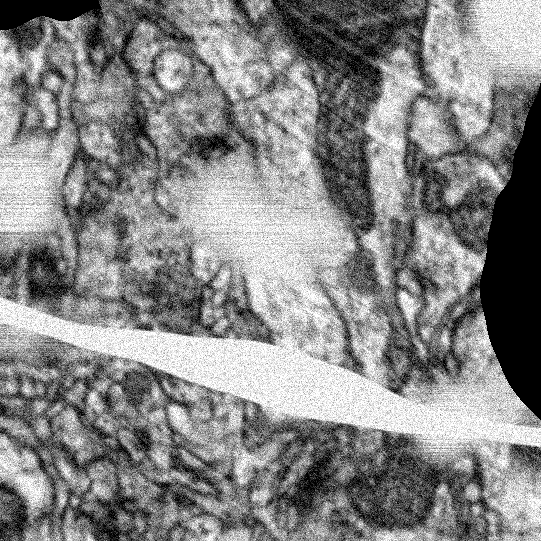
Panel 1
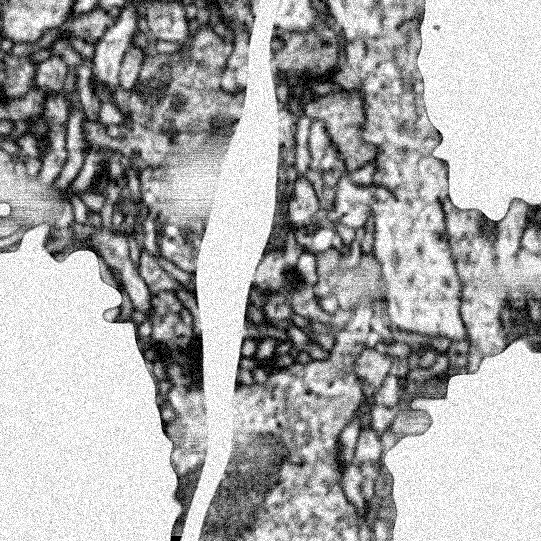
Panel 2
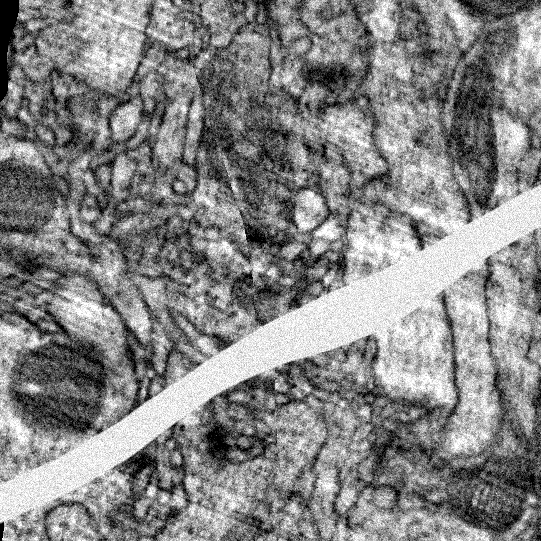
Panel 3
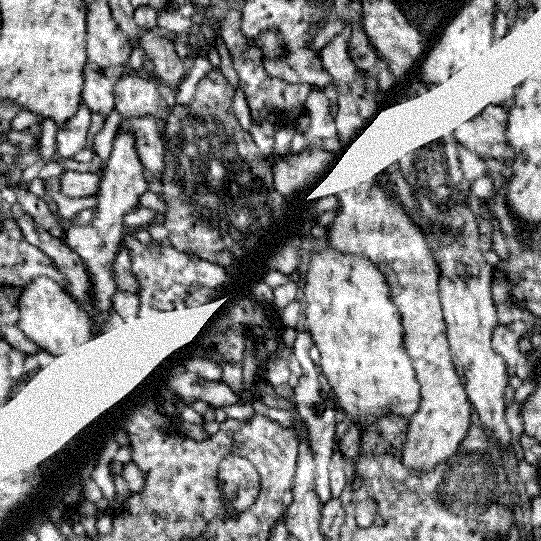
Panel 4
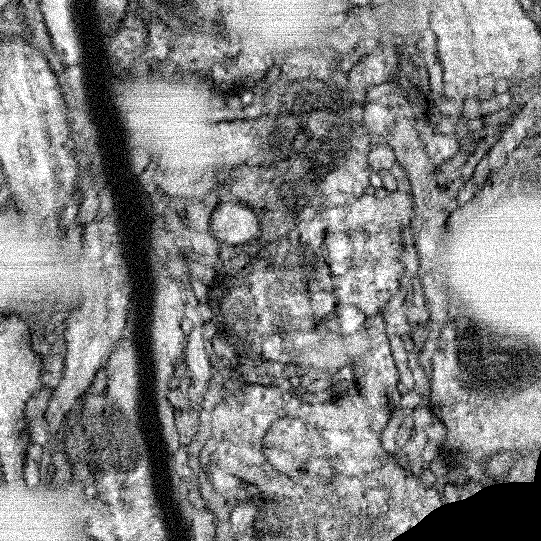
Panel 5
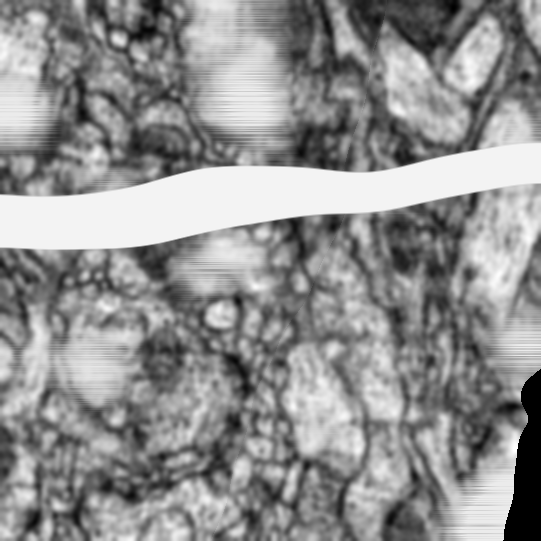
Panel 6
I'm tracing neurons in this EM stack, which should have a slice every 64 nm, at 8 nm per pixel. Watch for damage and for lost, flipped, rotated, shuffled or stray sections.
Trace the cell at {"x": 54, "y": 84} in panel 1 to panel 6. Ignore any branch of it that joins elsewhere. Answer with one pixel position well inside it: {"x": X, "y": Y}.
{"x": 119, "y": 38}

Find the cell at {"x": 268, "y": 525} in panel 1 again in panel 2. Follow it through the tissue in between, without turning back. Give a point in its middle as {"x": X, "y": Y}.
{"x": 388, "y": 397}

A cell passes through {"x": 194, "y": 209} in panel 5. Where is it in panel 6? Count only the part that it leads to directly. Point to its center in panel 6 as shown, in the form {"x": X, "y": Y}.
{"x": 253, "y": 318}

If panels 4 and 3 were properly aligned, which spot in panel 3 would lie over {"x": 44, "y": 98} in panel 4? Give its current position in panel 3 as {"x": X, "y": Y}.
{"x": 99, "y": 80}

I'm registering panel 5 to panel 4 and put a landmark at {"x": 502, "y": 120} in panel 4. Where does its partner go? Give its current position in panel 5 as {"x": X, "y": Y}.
{"x": 64, "y": 83}

